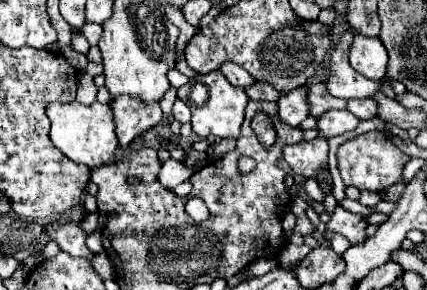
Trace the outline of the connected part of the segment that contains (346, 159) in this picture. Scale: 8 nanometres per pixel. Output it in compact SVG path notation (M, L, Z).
M368 131L356 139L346 141L338 149L338 169L342 173L344 185L354 185L360 191L382 193L390 185L402 181L402 169L410 161L406 153L402 153L394 143L390 143L380 131Z

